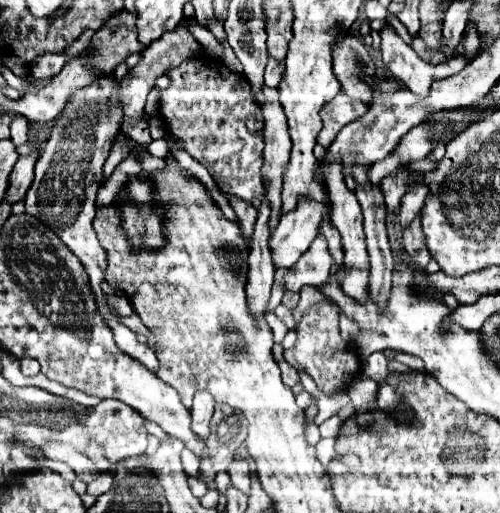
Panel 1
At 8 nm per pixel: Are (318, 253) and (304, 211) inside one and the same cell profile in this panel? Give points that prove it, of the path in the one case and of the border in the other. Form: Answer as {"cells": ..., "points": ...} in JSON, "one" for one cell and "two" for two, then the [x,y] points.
{"cells":"two","points":[[288,270],[309,249],[311,242],[313,242],[317,235],[318,229],[320,229]]}

